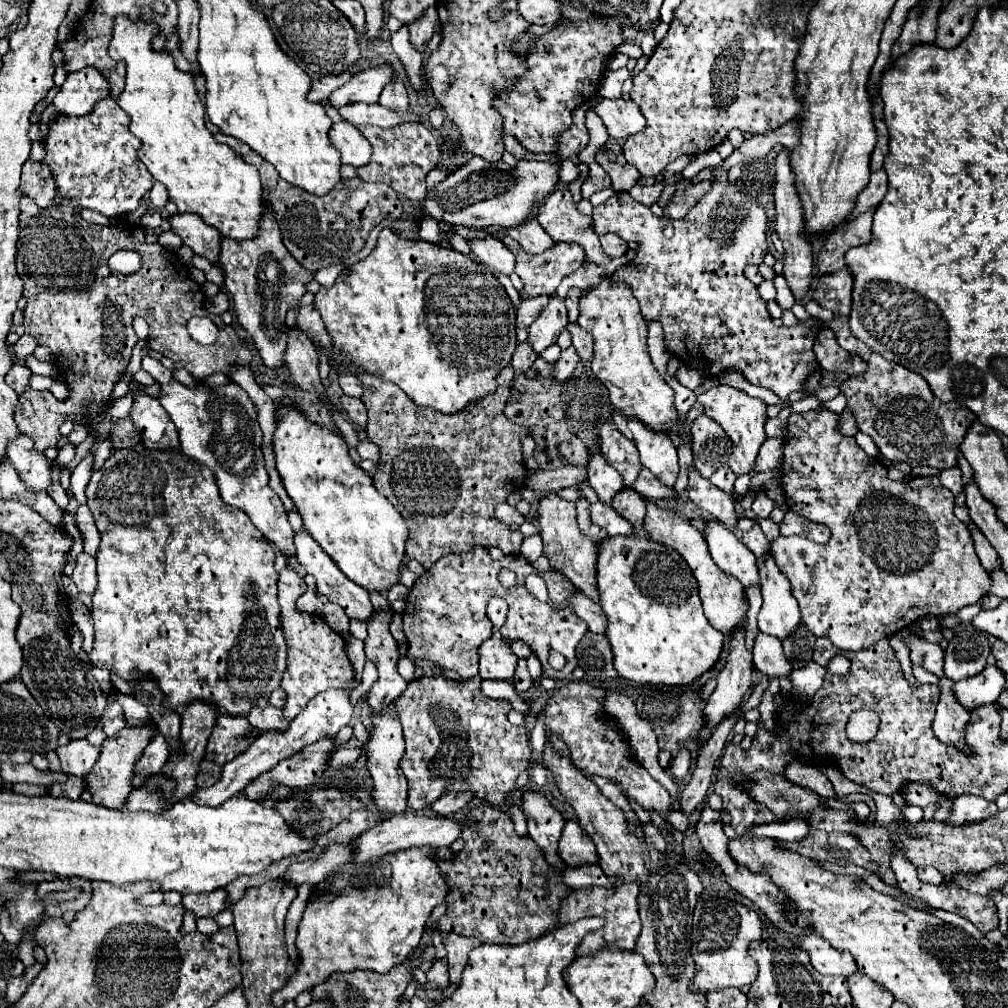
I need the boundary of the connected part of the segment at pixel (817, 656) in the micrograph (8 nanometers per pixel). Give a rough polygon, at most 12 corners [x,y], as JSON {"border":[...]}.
{"border":[[819,637],[813,661],[827,667],[841,651],[829,639]]}

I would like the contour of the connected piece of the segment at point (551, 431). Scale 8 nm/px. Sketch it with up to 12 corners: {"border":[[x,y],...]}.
{"border":[[539,357],[511,387],[505,417],[535,439],[539,469],[585,467],[587,445]]}

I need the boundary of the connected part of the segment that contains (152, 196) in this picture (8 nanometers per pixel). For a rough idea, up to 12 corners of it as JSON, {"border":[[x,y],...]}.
{"border":[[155,183],[149,191],[149,203],[163,209],[167,203],[165,187]]}

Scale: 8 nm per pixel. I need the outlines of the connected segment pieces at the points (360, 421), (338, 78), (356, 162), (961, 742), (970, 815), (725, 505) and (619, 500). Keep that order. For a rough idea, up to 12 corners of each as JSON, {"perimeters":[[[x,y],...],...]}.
{"perimeters":[[[341,397],[349,419],[365,429],[367,409],[361,399]],[[353,73],[315,79],[307,99],[325,101]],[[351,123],[329,131],[343,165],[363,167],[371,159],[369,141]],[[939,681],[943,693],[937,705],[933,733],[967,757],[965,741],[969,713],[949,695],[953,681]],[[973,795],[953,799],[951,823],[981,821],[997,813],[993,801]],[[689,471],[689,499],[713,519],[735,527],[735,499]],[[625,487],[613,509],[633,525],[631,535],[639,535],[645,519],[645,501]]]}

